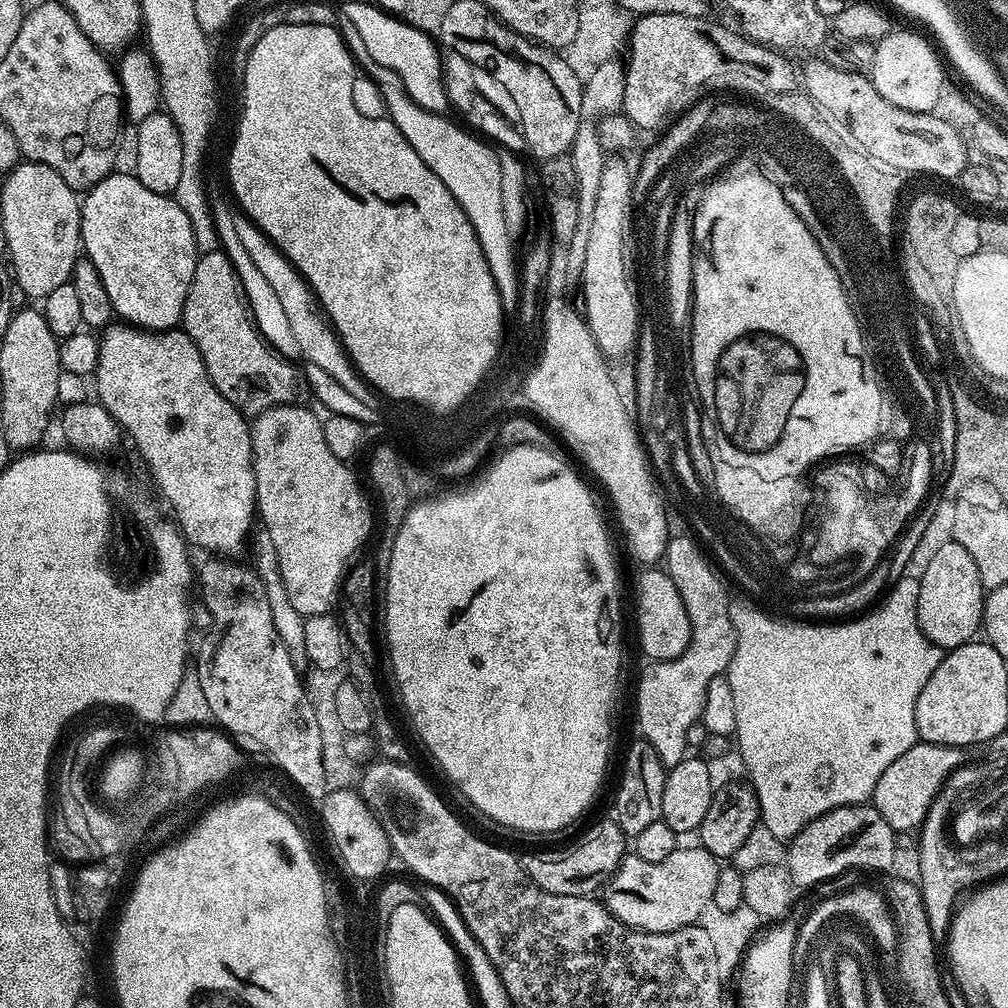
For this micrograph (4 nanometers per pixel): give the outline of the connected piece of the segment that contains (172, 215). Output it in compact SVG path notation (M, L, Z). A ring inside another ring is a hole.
M113 171L83 197L80 243L121 321L145 330L172 330L181 323L198 253L190 218L172 196L146 190L134 174Z

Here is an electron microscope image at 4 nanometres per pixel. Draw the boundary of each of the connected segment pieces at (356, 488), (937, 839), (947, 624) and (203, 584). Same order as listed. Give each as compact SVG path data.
M279 404L273 408L268 408L261 412L259 416L251 421L250 431L252 434L252 469L254 470L254 482L256 483L256 507L262 527L270 532L274 547L278 552L278 560L281 562L282 582L285 583L286 594L289 595L290 603L298 610L298 614L305 618L309 616L322 616L333 611L332 603L337 603L338 593L346 579L350 563L348 559L359 550L364 544L364 539L372 532L372 512L368 509L368 504L364 501L364 492L360 489L360 484L356 481L354 473L348 469L349 465L343 460L334 458L330 454L330 446L326 446L324 437L324 425L321 417L316 417L308 409L308 406L298 404Z
M961 766L949 776L948 781L945 782L939 794L934 798L923 824L918 829L921 856L921 876L918 883L922 894L922 902L926 906L926 919L930 921L930 930L934 934L947 933L948 929L951 928L954 909L958 904L956 895L964 891L964 893L967 893L973 885L983 885L990 876L989 872L976 872L976 868L958 868L958 865L950 862L948 857L945 822L948 809L944 806L951 806L956 795L962 794L962 790L966 789L966 786L973 784L981 777L981 771L977 766L968 767Z
M958 544L940 546L938 552L930 559L930 564L919 581L920 593L916 607L916 621L925 638L941 650L951 650L975 641L982 628L986 589L980 581L978 566L974 558L970 558L970 554L966 554L966 550Z
M208 558L208 561L198 568L198 588L200 584L200 592L204 595L202 604L208 608L213 625L216 628L220 627L220 641L212 652L210 674L200 676L206 702L210 702L213 721L233 737L238 738L247 733L256 736L257 740L264 741L264 746L270 748L277 760L292 772L288 779L305 797L323 797L327 782L323 770L322 735L319 734L317 719L305 691L305 681L301 673L291 665L290 656L274 628L263 582L247 563L236 563L240 562L232 558Z

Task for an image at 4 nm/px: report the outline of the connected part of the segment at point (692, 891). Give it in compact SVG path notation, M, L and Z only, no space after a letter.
M678 846L662 862L642 862L634 854L625 855L616 871L603 885L602 903L618 922L640 932L669 932L695 924L712 904L714 886L721 865L715 856L699 846Z

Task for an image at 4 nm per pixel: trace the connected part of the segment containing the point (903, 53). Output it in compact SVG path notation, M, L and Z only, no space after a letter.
M892 30L887 36L875 41L875 52L870 59L870 79L878 94L886 98L886 102L911 112L933 111L945 84L944 72L940 69L941 57L932 53L933 45L929 44L916 32L898 30Z

